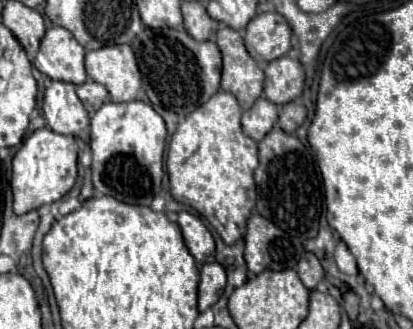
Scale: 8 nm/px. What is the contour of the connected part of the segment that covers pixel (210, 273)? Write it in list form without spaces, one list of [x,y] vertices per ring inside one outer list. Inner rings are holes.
[[[218,262],[202,264],[198,286],[198,310],[204,312],[218,302],[226,286],[226,272]]]

